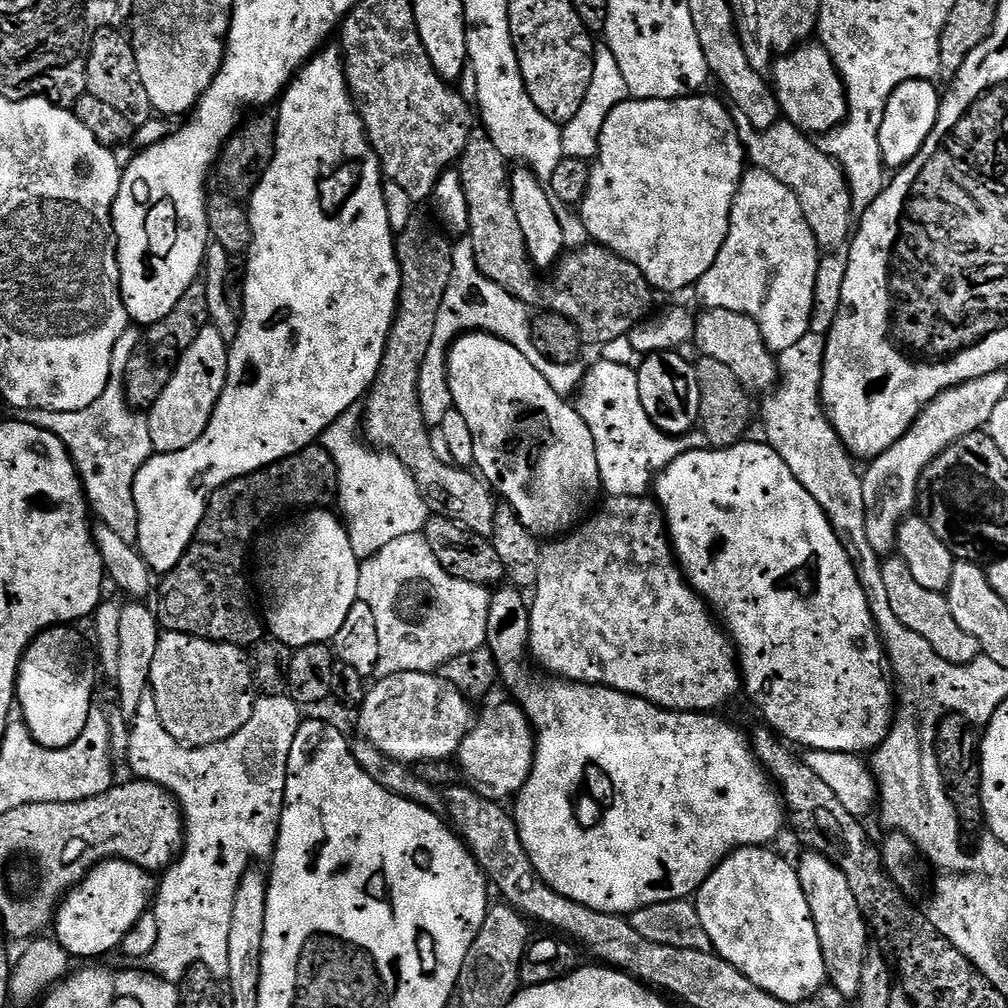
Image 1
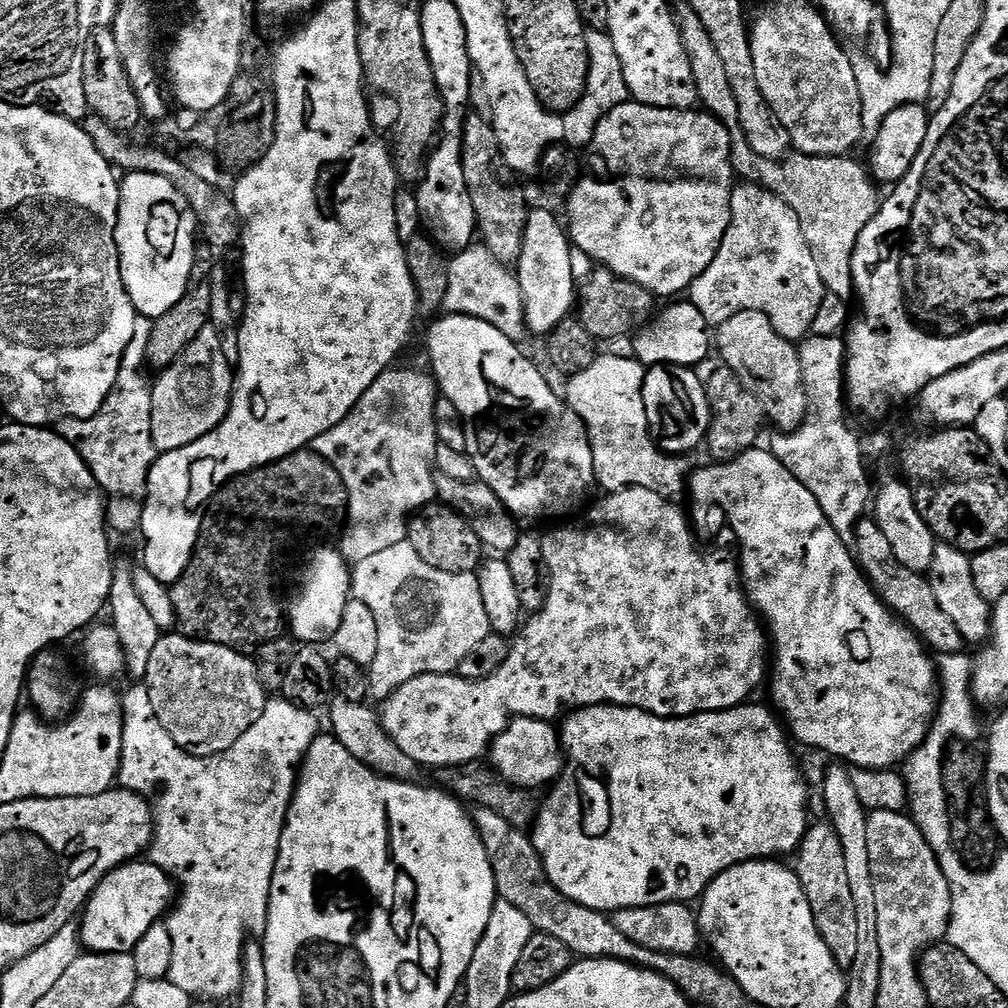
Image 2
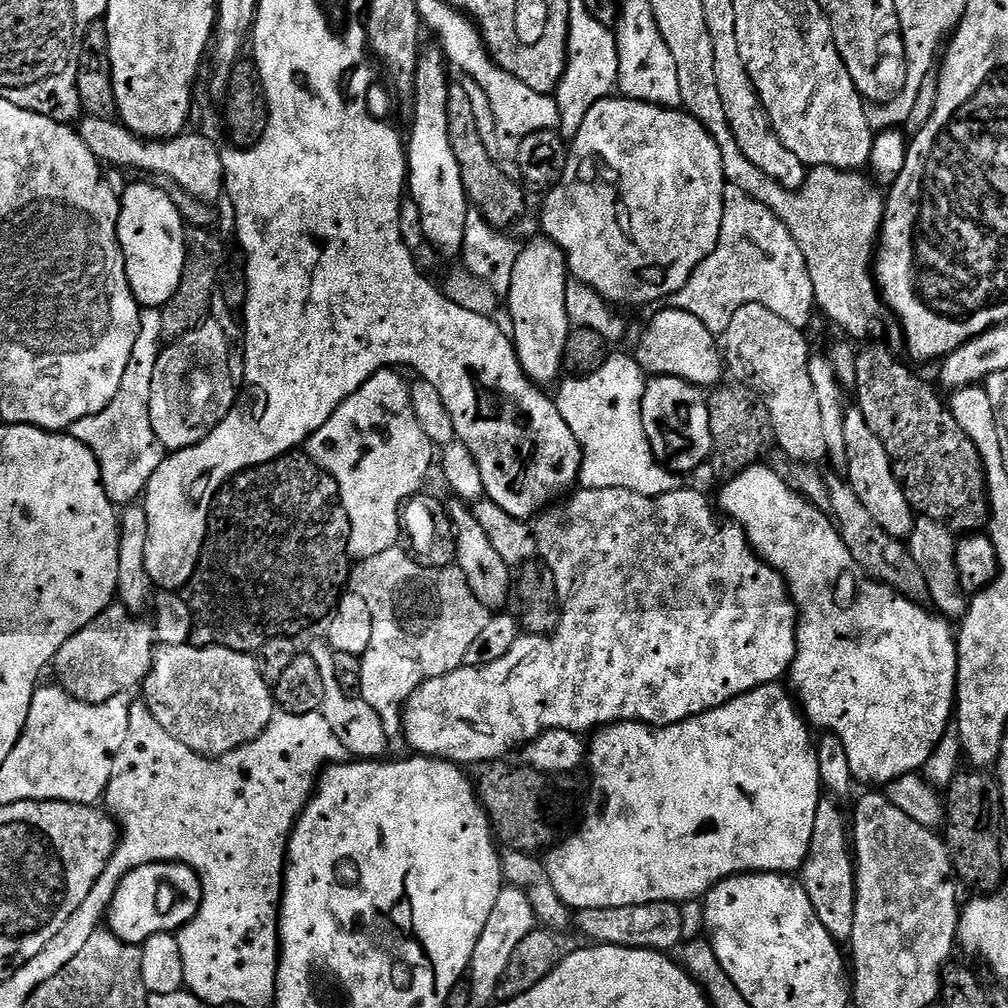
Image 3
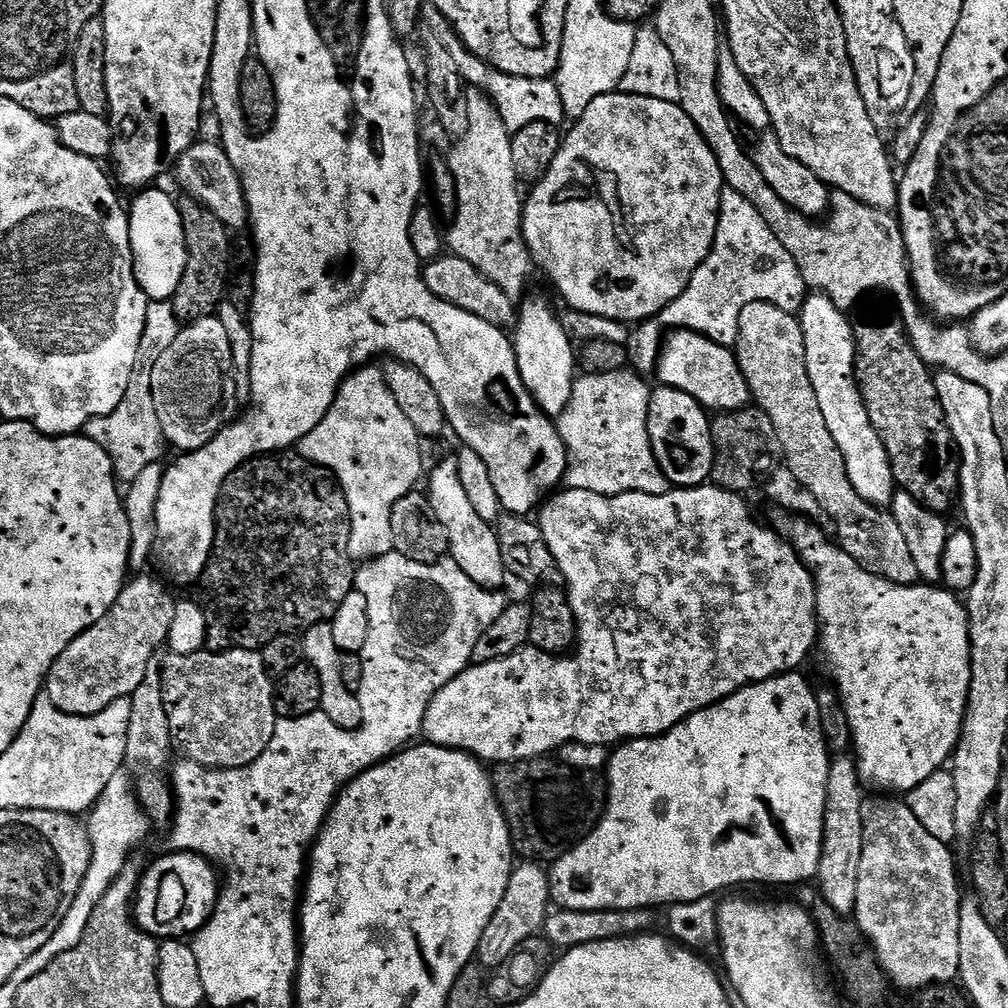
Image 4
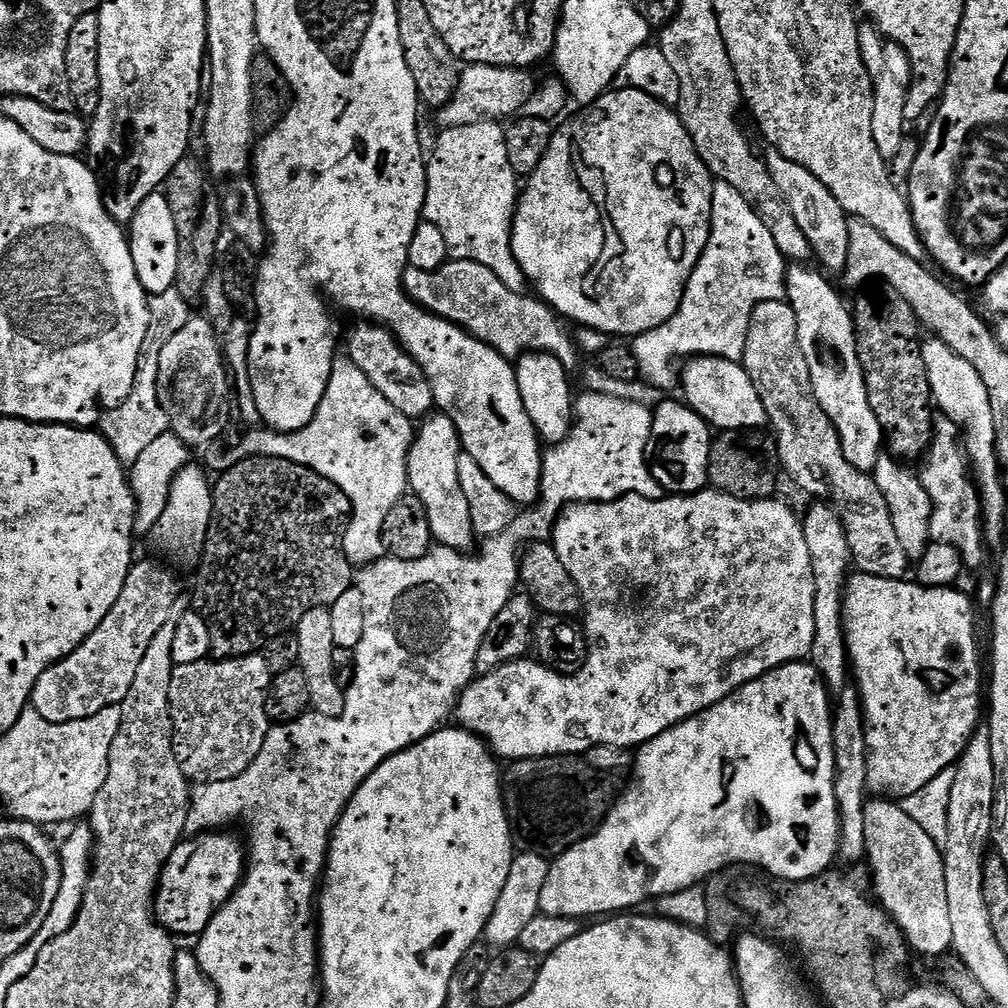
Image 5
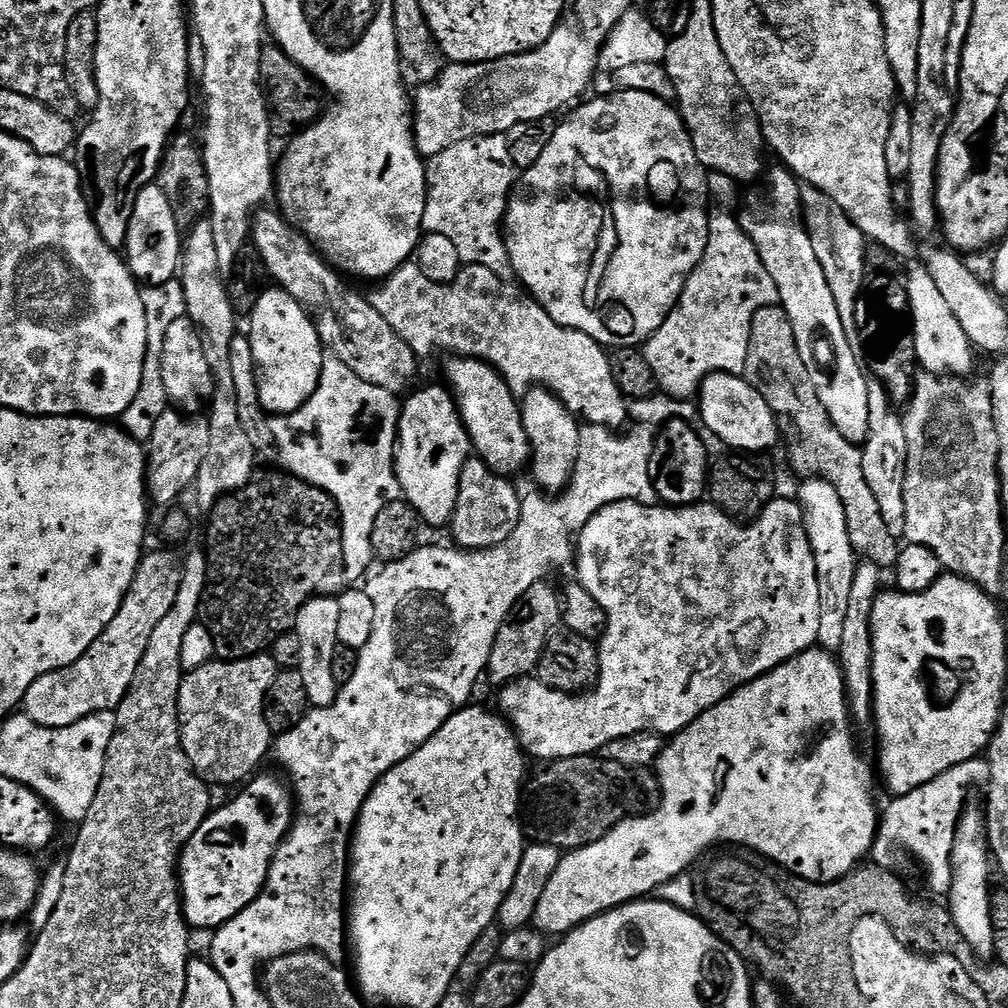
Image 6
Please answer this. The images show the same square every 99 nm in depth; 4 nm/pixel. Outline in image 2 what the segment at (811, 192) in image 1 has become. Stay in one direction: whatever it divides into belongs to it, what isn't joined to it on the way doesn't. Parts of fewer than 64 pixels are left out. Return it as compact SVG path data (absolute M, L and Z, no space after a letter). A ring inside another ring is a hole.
M687 2L677 3L674 15L680 25L682 46L690 60L692 81L696 87L696 99L703 111L717 116L726 126L732 143L732 167L741 181L757 184L770 190L778 198L782 198L798 214L798 222L802 226L802 234L806 234L806 242L810 246L810 254L814 254L814 262L818 262L818 274L822 274L825 291L839 300L851 301L854 296L852 287L852 255L854 246L862 234L862 230L874 218L878 207L876 188L869 169L848 156L802 156L792 154L783 162L767 160L746 142L746 134L738 118L738 101L734 98L734 90L730 90L730 78L726 78L726 70L722 66L722 58L718 58L718 50L714 50L714 42L710 34L706 34L706 26L702 26L702 18L694 14Z

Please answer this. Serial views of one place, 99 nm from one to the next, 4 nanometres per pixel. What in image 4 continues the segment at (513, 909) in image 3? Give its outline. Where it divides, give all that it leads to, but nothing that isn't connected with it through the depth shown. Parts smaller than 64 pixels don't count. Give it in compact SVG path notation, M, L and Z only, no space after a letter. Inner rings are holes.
M520 862L513 867L506 894L502 894L502 902L498 902L498 910L494 910L494 918L490 918L476 947L475 959L481 969L497 968L506 962L506 958L510 958L510 954L514 954L514 950L518 950L522 941L543 929L544 920L550 911L548 877L549 873L536 862Z

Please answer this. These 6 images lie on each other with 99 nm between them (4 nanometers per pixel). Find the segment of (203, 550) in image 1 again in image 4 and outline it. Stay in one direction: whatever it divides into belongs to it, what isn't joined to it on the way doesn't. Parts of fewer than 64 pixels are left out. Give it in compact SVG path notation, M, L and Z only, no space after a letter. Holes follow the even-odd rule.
M288 450L283 454L269 454L266 456L258 456L240 464L236 469L226 477L224 485L220 487L220 497L216 500L216 533L214 534L214 542L212 543L212 553L204 567L204 573L200 575L198 581L198 589L200 588L200 598L198 597L198 605L204 612L205 626L207 628L207 647L213 652L228 652L232 648L250 648L259 650L265 644L269 644L274 638L279 636L291 636L293 634L303 633L305 628L312 628L316 624L323 624L331 621L333 614L338 610L338 606L342 606L342 602L346 599L346 594L350 594L354 590L354 561L348 554L348 539L350 538L350 530L352 529L352 515L348 509L348 503L344 497L344 492L336 483L336 477L332 475L328 469L310 463L304 456L297 454L295 451Z

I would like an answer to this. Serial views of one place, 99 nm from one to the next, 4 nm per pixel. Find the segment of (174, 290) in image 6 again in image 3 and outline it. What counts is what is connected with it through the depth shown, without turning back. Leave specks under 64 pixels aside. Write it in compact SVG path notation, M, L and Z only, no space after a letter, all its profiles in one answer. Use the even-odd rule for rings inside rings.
M144 308L140 314L138 338L134 338L134 350L130 350L130 362L126 362L126 374L122 374L118 394L114 394L106 410L74 422L70 429L70 435L94 454L106 494L117 506L135 505L143 497L154 470L162 466L166 455L150 422L150 382L154 382L154 366L165 340L161 309Z

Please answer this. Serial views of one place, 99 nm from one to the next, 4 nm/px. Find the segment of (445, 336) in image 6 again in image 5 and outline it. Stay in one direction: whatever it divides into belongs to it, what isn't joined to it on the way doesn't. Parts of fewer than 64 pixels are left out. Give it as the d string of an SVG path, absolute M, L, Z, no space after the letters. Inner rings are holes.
M449 259L433 272L407 267L404 290L415 304L466 329L507 360L515 362L525 353L548 352L558 358L564 368L575 369L578 348L557 313L535 295L509 290L493 272L478 262Z

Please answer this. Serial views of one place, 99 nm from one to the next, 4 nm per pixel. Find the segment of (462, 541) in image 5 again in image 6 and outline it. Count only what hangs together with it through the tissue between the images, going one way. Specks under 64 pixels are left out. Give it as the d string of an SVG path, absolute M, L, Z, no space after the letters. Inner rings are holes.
M444 386L419 388L407 397L408 401L403 401L400 409L400 425L396 431L396 477L403 499L411 504L421 521L440 528L443 524L444 527L451 525L452 517L456 515L460 471L473 447L451 391Z

